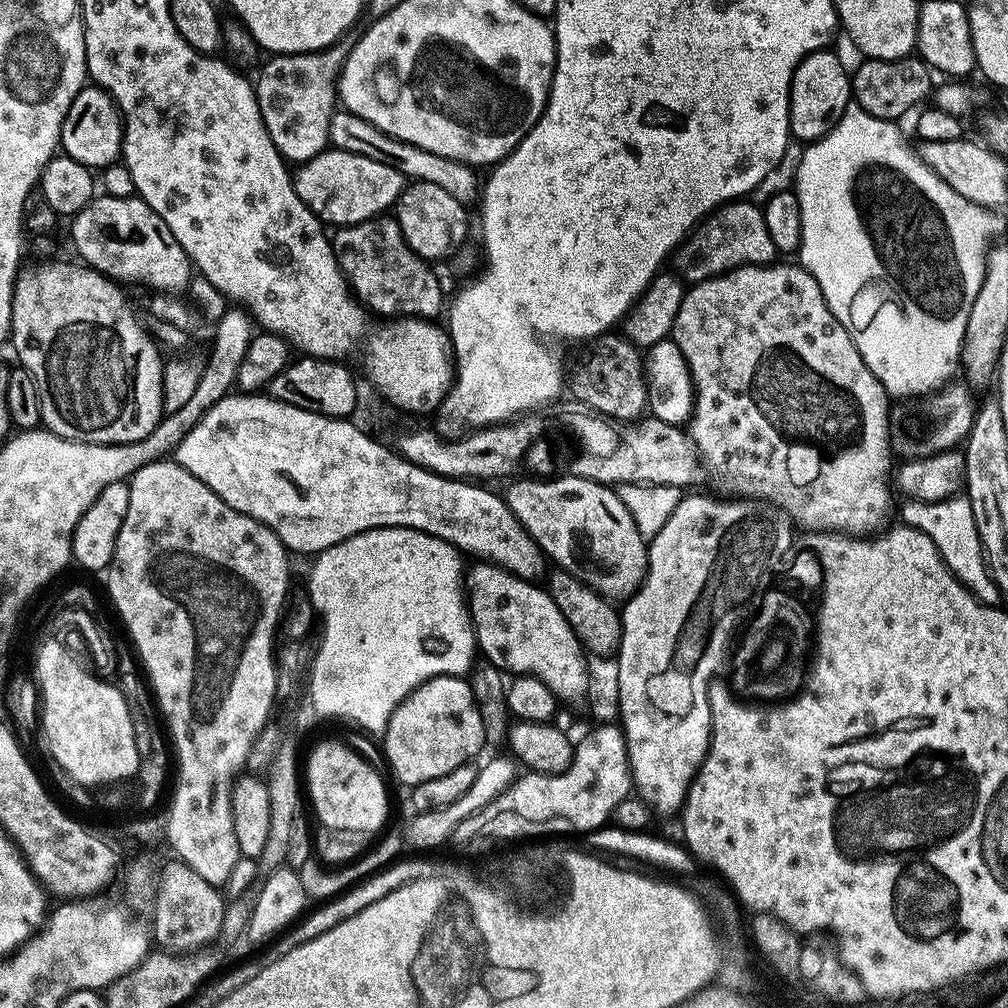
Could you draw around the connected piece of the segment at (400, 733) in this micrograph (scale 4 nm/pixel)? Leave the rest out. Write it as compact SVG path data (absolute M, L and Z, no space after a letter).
M431 676L392 711L382 733L384 756L392 772L407 786L442 778L485 751L482 718L467 679Z

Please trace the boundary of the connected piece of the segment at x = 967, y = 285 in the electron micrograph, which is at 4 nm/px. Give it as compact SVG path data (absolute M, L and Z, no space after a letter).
M858 107L844 112L842 118L821 138L811 141L808 148L800 156L800 165L796 168L796 185L794 191L798 198L798 206L802 210L802 238L798 263L818 282L834 318L846 326L852 335L854 346L858 346L858 354L862 354L862 362L870 366L874 378L882 382L889 397L919 398L933 392L939 392L957 375L960 367L960 351L962 338L966 334L966 321L970 319L970 306L974 306L974 298L978 290L982 290L982 282L986 274L986 260L991 251L995 237L1004 228L1001 213L994 208L984 208L975 204L970 198L962 198L958 190L946 186L930 166L920 161L919 155L904 145L904 136L900 133L899 123L891 120L879 120Z

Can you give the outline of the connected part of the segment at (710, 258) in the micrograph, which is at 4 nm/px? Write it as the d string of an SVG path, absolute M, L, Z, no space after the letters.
M729 202L717 208L707 218L701 220L680 243L680 247L674 253L677 268L675 271L689 285L701 284L703 280L709 280L712 276L720 276L723 272L741 268L744 264L771 264L777 259L778 253L774 241L770 238L770 230L766 230L766 218L763 211L757 205L755 208L752 204L744 203L748 202Z

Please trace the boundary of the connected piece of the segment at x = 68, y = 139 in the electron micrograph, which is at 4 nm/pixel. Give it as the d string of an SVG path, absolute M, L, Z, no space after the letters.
M86 86L74 98L64 119L60 148L63 155L82 162L93 170L103 170L121 159L124 147L122 113L116 101L99 86Z

